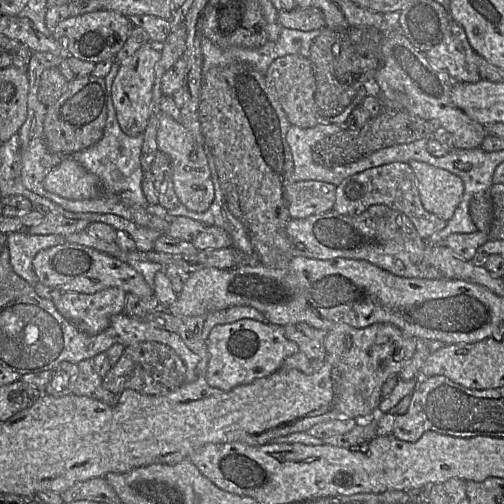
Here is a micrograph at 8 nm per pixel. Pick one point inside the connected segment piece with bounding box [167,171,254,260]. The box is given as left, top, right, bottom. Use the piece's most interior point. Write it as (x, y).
(218, 215)

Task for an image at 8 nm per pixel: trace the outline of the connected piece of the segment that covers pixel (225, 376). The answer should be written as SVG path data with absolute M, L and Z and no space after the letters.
M239 319L215 325L205 342L209 356L206 382L211 387L229 391L278 370L288 356L298 351L298 346L285 337L283 327L254 319Z

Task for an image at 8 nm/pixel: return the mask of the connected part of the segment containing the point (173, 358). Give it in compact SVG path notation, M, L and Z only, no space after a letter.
M146 341L129 345L103 377L99 400L109 406L115 406L126 389L145 395L167 394L184 383L185 371L186 367L181 358L165 344Z

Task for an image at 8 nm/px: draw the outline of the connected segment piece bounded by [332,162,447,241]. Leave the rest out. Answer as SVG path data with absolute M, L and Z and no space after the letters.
M394 162L370 168L347 177L336 186L336 198L332 211L345 216L358 216L372 205L385 205L404 214L424 241L441 231L447 224L447 221L428 213L423 208L416 177L406 163Z

